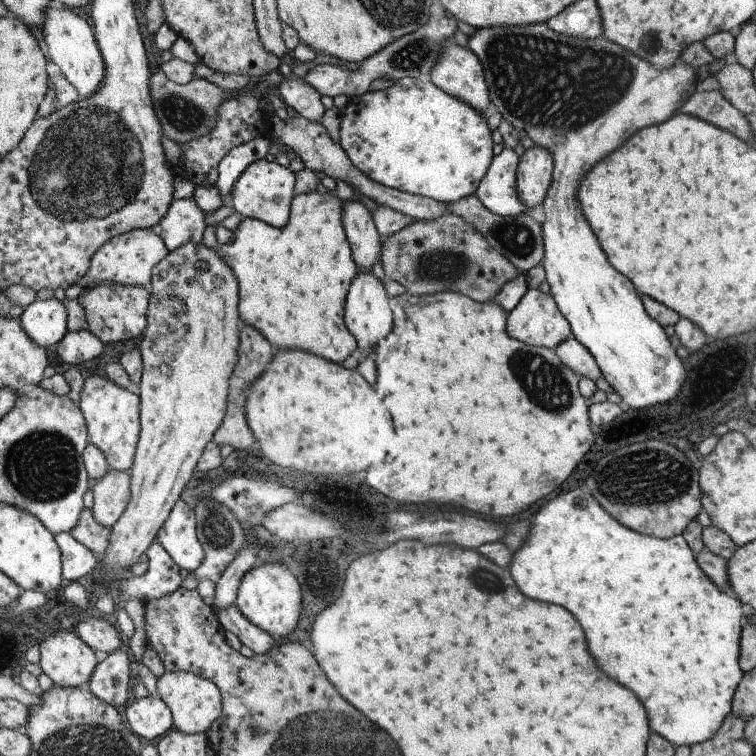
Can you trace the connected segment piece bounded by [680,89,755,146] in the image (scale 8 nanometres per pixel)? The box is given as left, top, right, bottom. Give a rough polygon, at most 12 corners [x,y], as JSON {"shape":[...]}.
{"shape":[[696,90],[680,112],[750,144],[750,123],[720,91]]}

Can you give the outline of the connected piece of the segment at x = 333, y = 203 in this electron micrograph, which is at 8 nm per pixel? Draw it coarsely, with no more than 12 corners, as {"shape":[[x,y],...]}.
{"shape":[[335,192],[282,228],[245,217],[216,252],[276,346],[357,352],[358,270]]}

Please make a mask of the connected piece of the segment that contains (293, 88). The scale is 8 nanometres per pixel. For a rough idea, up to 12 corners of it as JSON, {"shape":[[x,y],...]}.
{"shape":[[298,79],[278,83],[282,100],[311,121],[324,114],[322,96]]}

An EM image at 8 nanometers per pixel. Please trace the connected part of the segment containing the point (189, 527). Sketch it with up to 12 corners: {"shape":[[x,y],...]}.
{"shape":[[182,499],[157,540],[176,564],[198,569],[206,556],[195,509]]}

